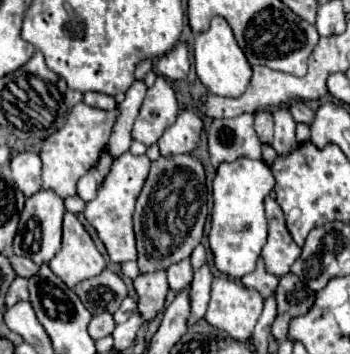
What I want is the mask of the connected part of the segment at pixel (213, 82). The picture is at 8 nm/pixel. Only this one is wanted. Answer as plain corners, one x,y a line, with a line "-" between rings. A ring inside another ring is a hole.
214,18
210,28
202,34
198,34
194,38
194,46
192,46
192,56
194,56
194,68
196,74
200,78
200,82
216,96
232,96
236,98
238,94
242,94
242,90
246,90
248,82
250,82
250,74
252,68
246,60
246,56
242,54
240,46
234,40
234,34
228,26
228,22
224,18

